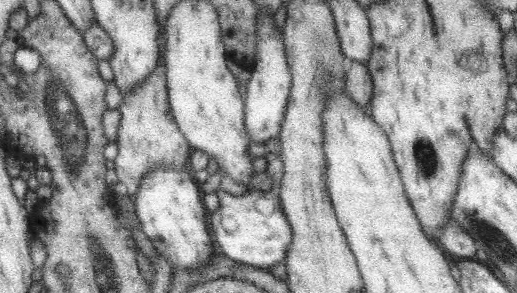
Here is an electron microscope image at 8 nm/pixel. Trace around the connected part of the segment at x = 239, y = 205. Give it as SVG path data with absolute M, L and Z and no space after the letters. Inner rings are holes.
M221 188L218 193L222 201L221 209L212 214L211 223L224 254L238 262L263 269L281 263L293 242L293 229L282 210L280 198L260 190L234 196Z

